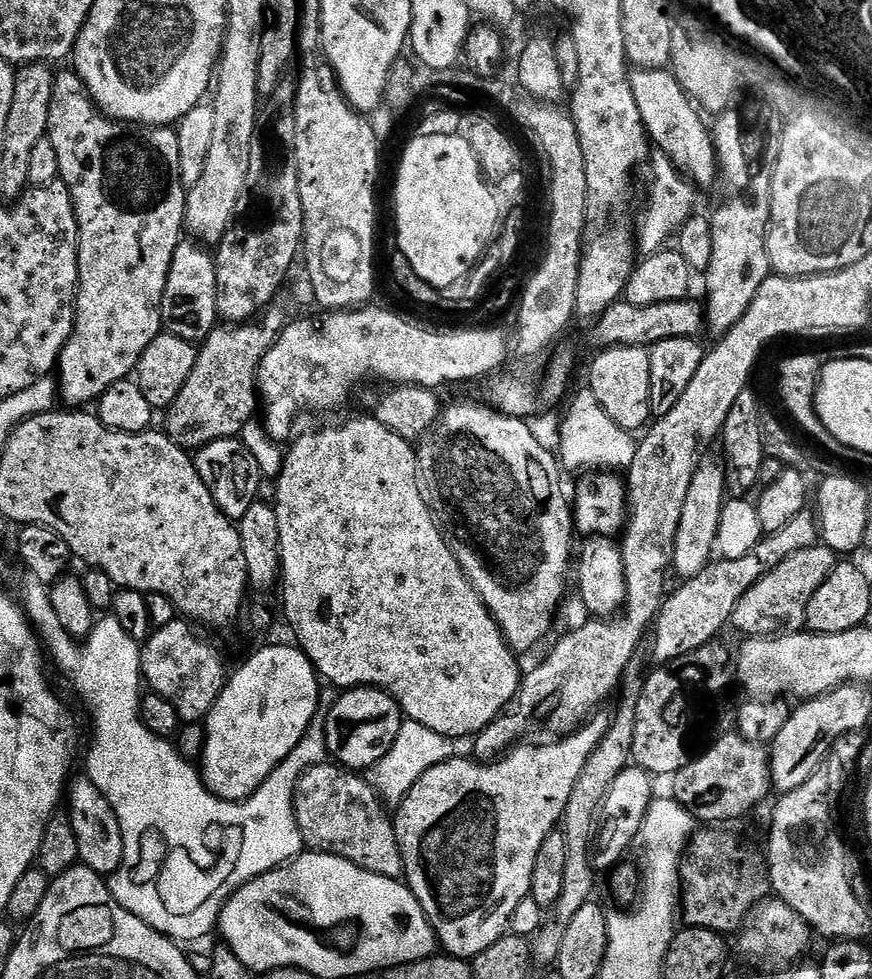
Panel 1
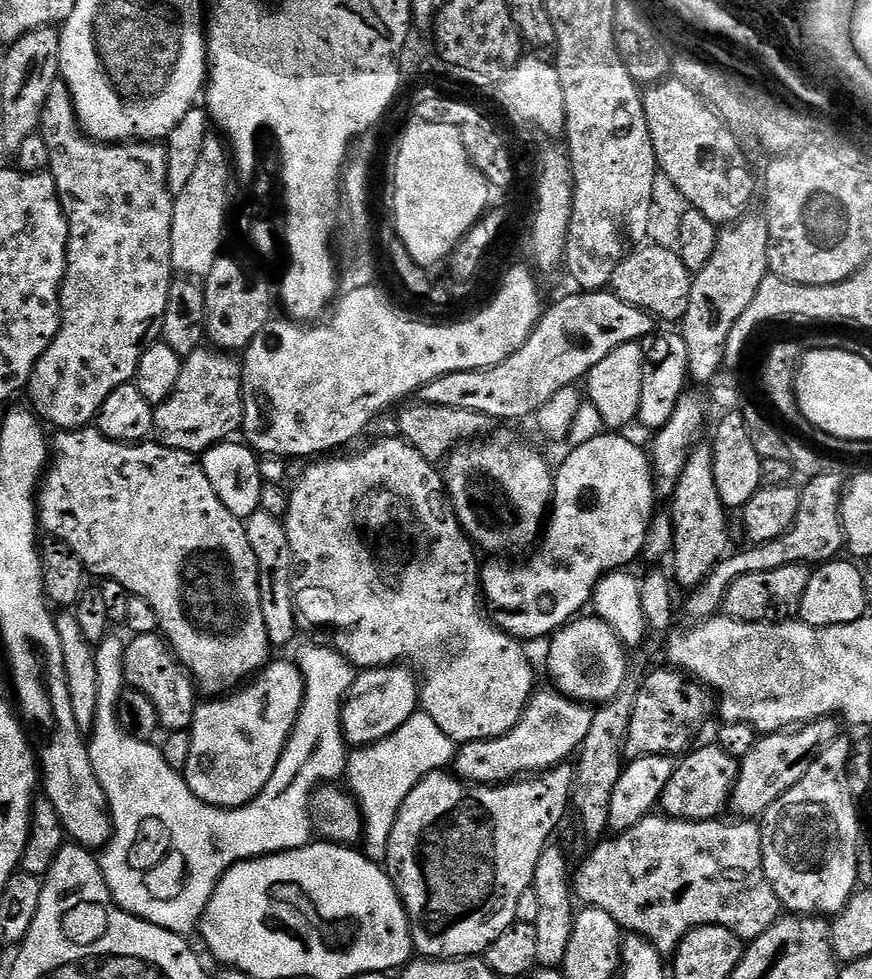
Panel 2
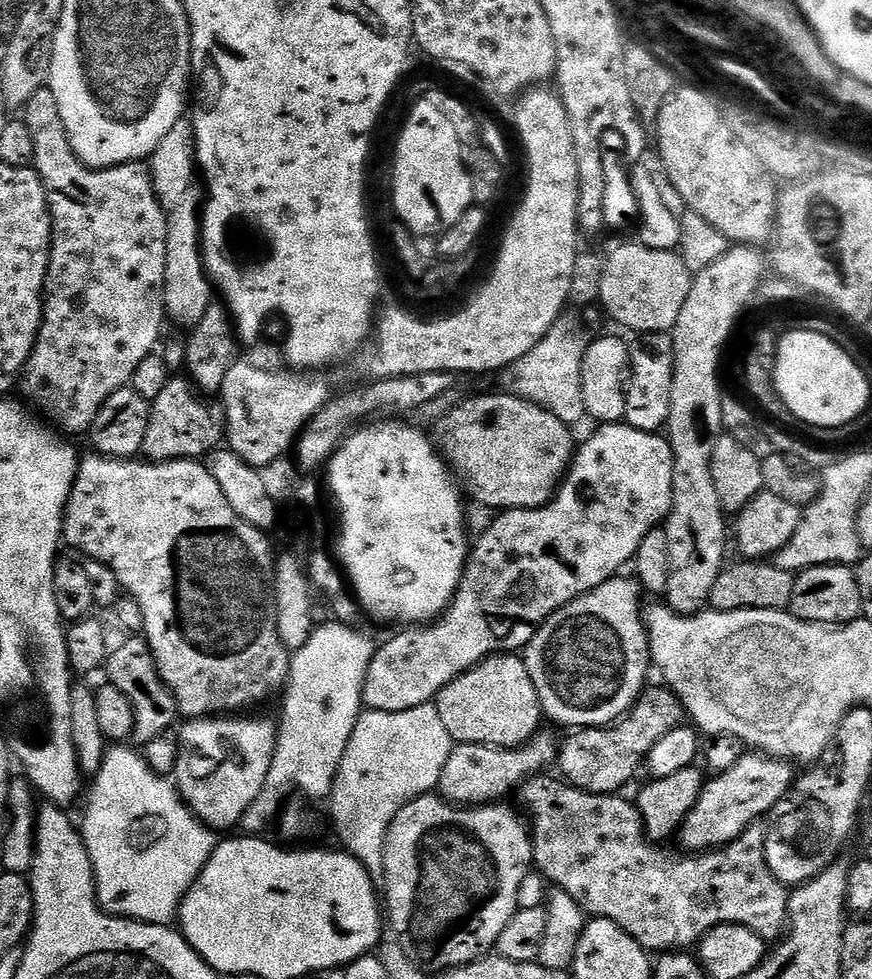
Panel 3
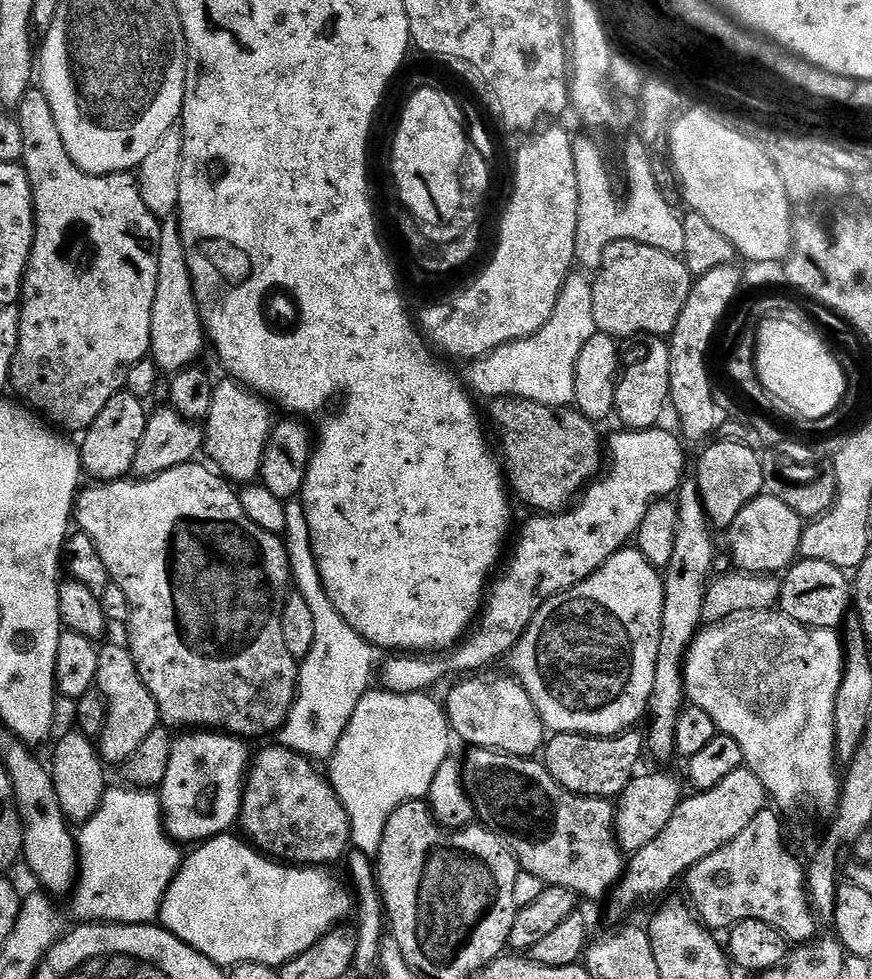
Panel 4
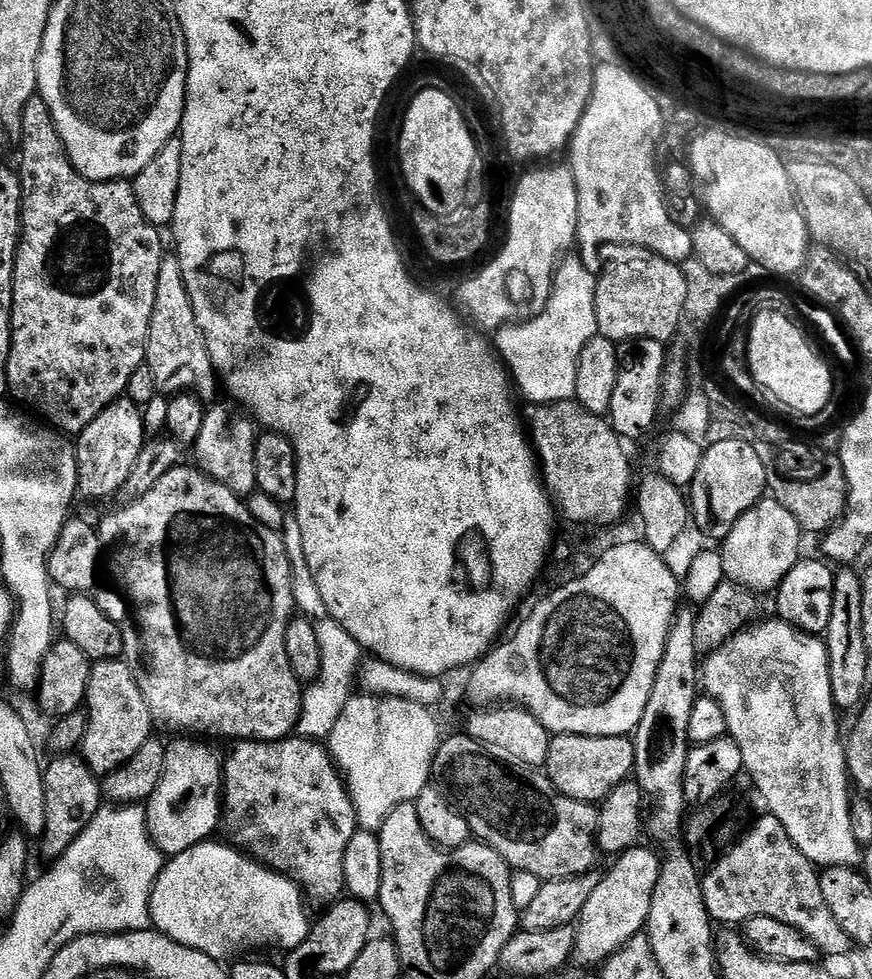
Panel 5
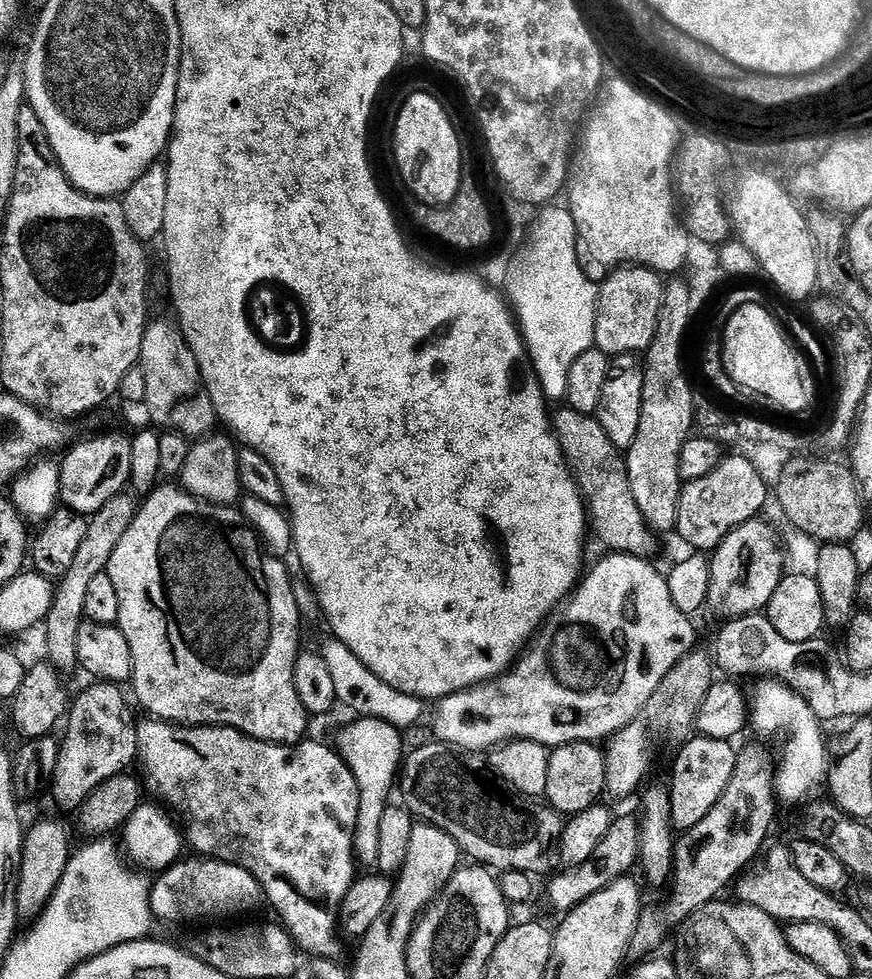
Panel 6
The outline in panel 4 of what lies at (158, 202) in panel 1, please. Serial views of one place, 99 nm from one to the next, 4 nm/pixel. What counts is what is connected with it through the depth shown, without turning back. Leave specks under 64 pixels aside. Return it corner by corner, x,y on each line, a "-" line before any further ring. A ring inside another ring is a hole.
32,99
20,101
18,119
24,139
22,167
32,187
36,233
28,270
24,273
20,337
12,363
10,388
49,425
65,433
83,434
94,418
106,410
110,398
125,391
124,383
130,370
152,351
151,315
158,294
158,246
162,224
146,210
135,175
118,172
115,176
92,176
83,172
70,158
50,106
43,99

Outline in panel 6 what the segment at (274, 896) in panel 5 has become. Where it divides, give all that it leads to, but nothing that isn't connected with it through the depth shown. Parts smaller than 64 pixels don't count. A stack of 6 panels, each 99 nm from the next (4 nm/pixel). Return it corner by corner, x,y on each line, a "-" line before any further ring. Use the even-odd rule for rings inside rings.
192,858
196,860
181,859
172,865
171,868
165,868
163,872
155,877
154,883
151,885
152,894
152,915
157,921
169,920
172,924
192,924
195,920
216,920
212,922
224,922
227,916
240,916
243,912
252,912
260,904
260,896
262,900
262,885
255,876
249,874
245,868
241,868
239,864
228,864
224,860
213,860
211,858

